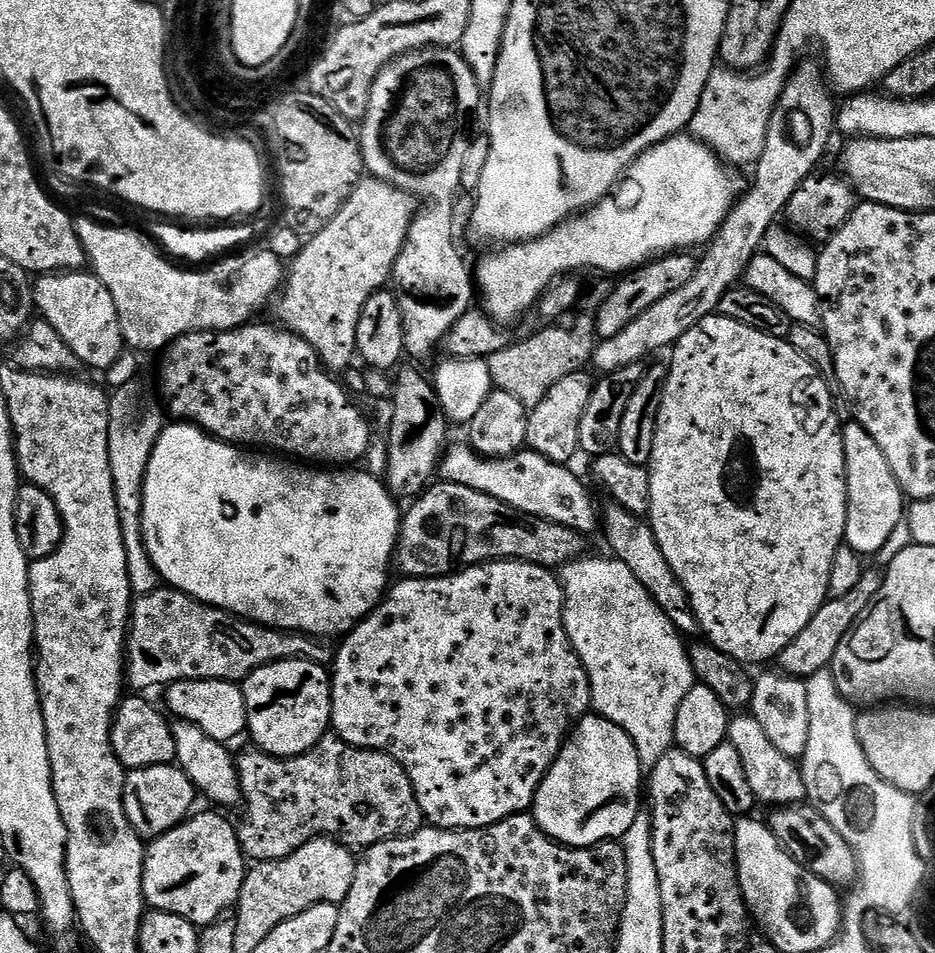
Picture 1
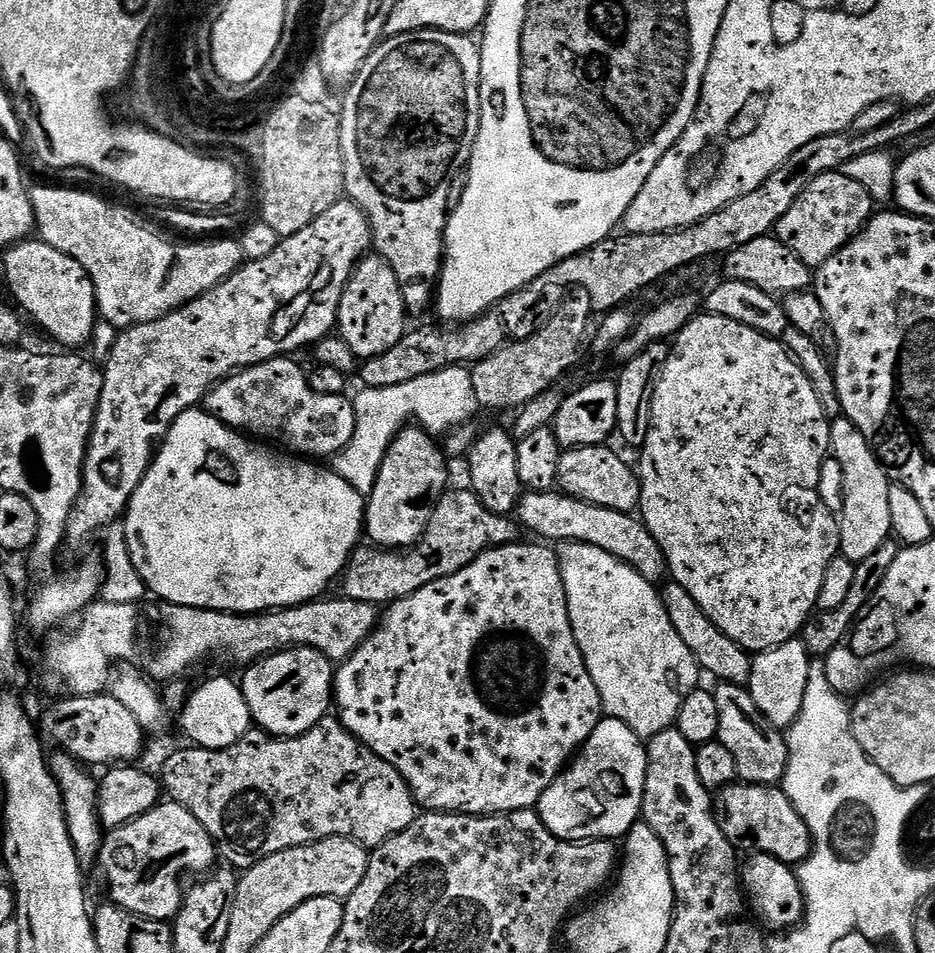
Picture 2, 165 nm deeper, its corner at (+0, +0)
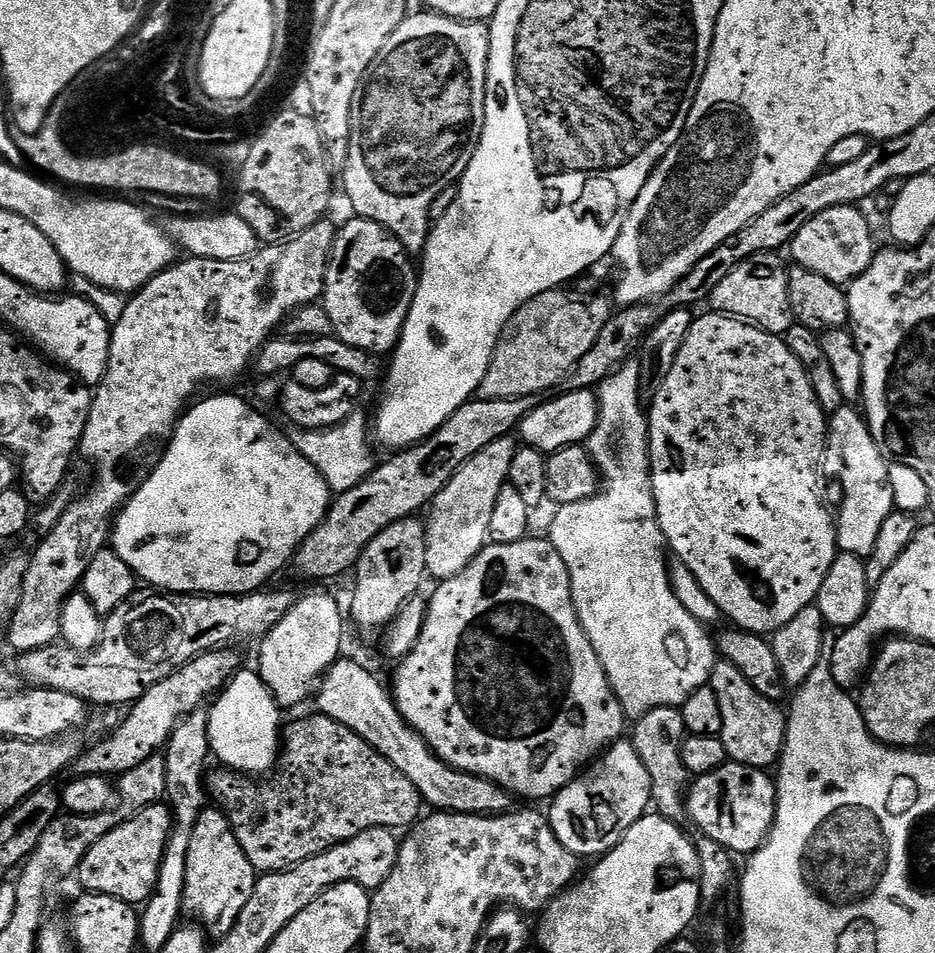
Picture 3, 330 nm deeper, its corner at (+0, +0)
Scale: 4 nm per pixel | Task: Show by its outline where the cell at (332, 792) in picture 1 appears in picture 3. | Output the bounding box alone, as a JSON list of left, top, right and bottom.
[206,714,422,873]

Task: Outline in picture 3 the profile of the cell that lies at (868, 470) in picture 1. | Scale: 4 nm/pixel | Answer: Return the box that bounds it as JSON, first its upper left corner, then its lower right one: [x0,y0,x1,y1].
[822,406,894,558]

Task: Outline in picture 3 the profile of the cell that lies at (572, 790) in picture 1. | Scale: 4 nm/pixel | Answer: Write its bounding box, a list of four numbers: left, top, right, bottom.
[546,738,652,858]

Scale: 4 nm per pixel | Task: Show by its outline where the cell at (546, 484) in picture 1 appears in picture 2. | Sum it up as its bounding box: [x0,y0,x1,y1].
[518,490,668,585]

